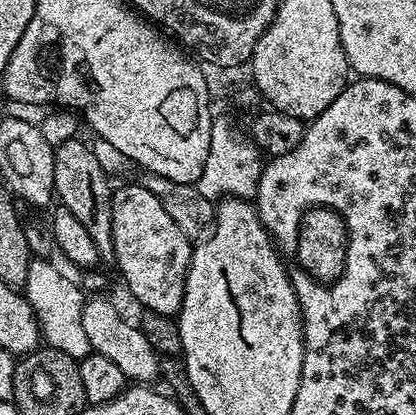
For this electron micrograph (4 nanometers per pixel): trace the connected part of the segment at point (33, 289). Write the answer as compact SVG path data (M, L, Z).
M39 259L31 261L24 286L24 296L34 309L35 318L41 329L41 340L49 348L64 351L64 355L75 359L84 358L92 352L88 335L84 335L82 322L84 293L81 293L56 266Z

